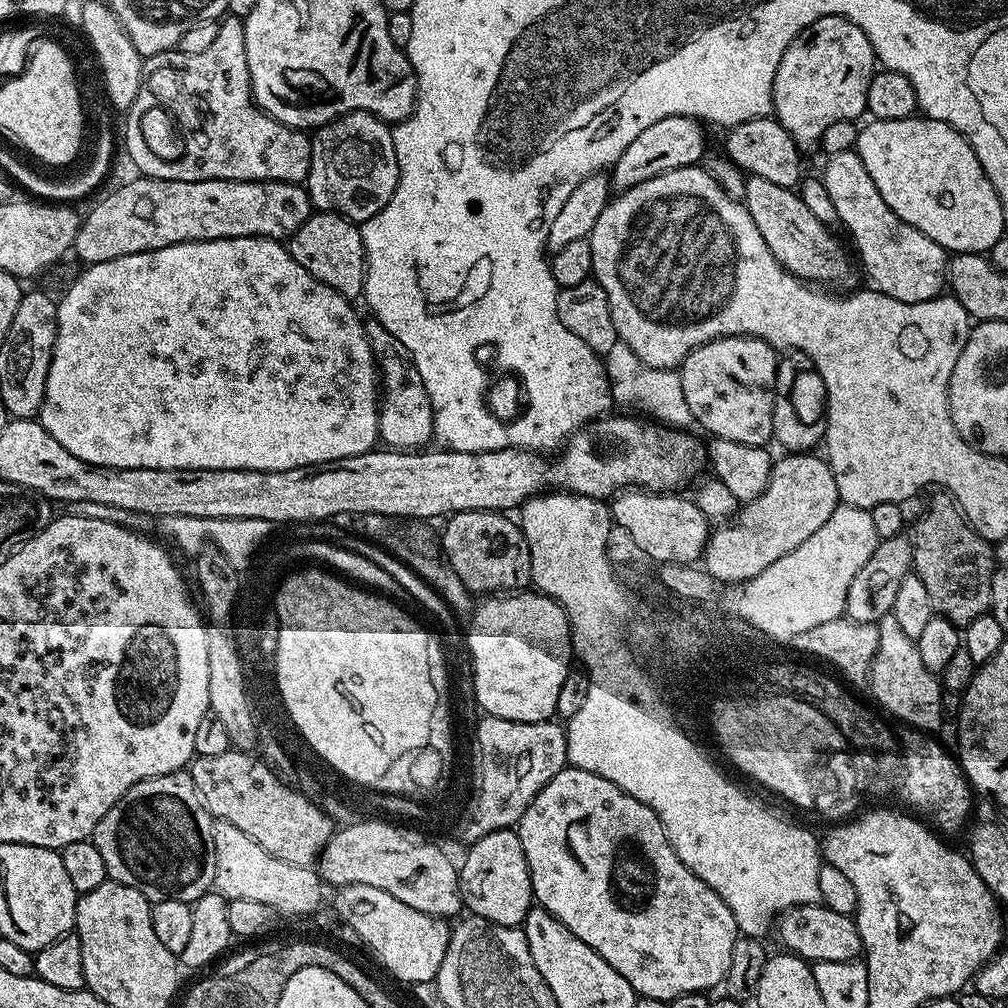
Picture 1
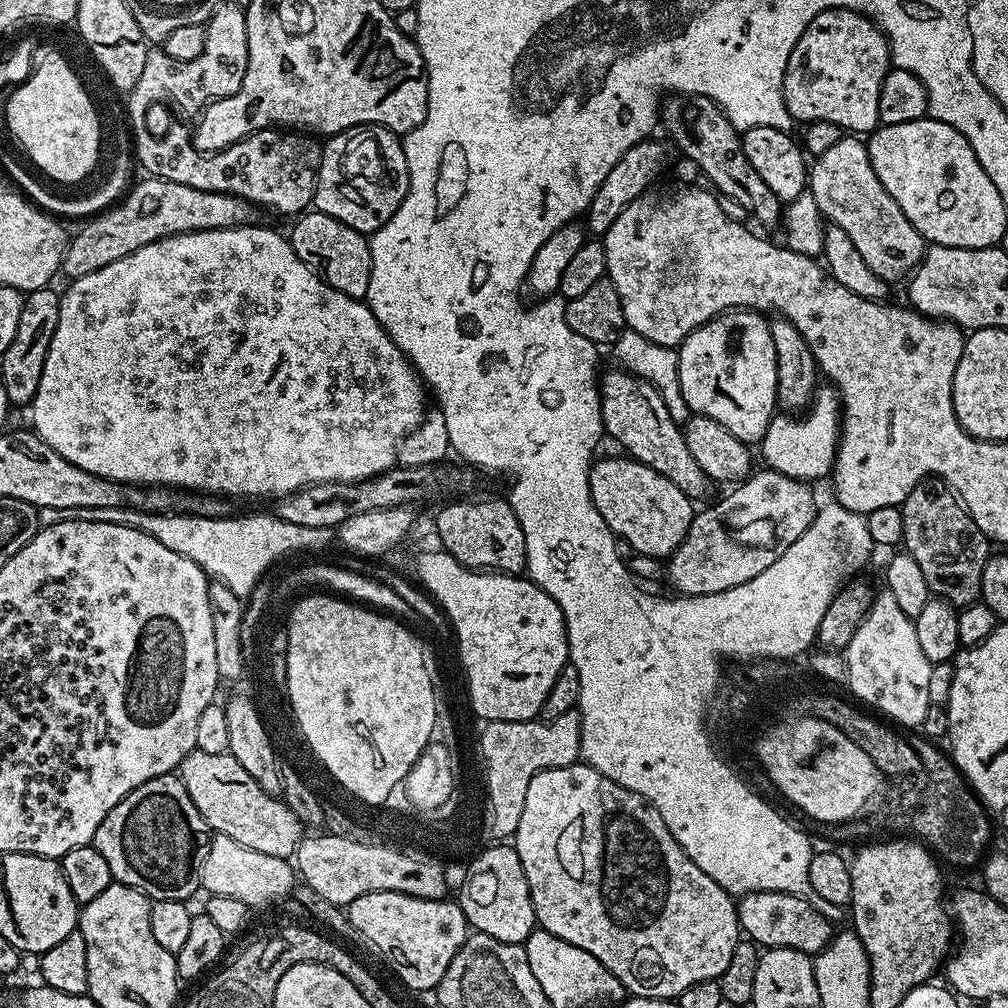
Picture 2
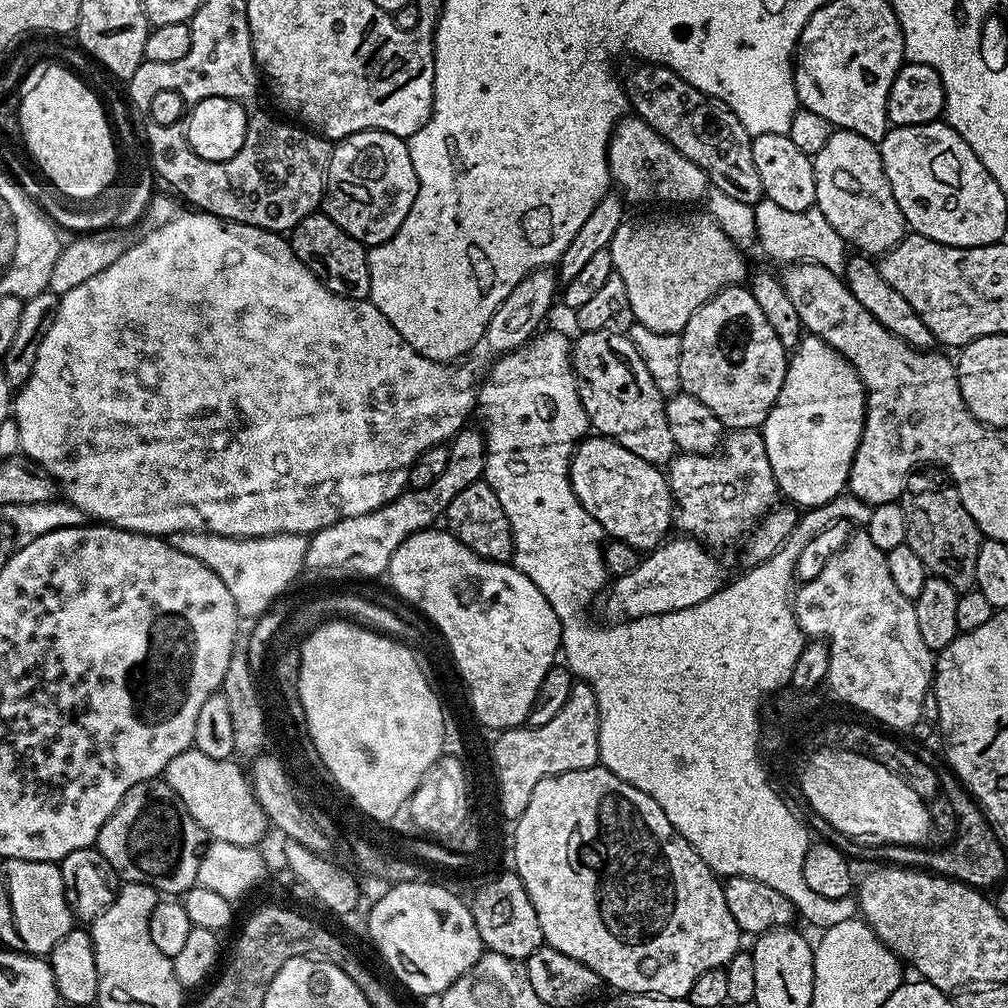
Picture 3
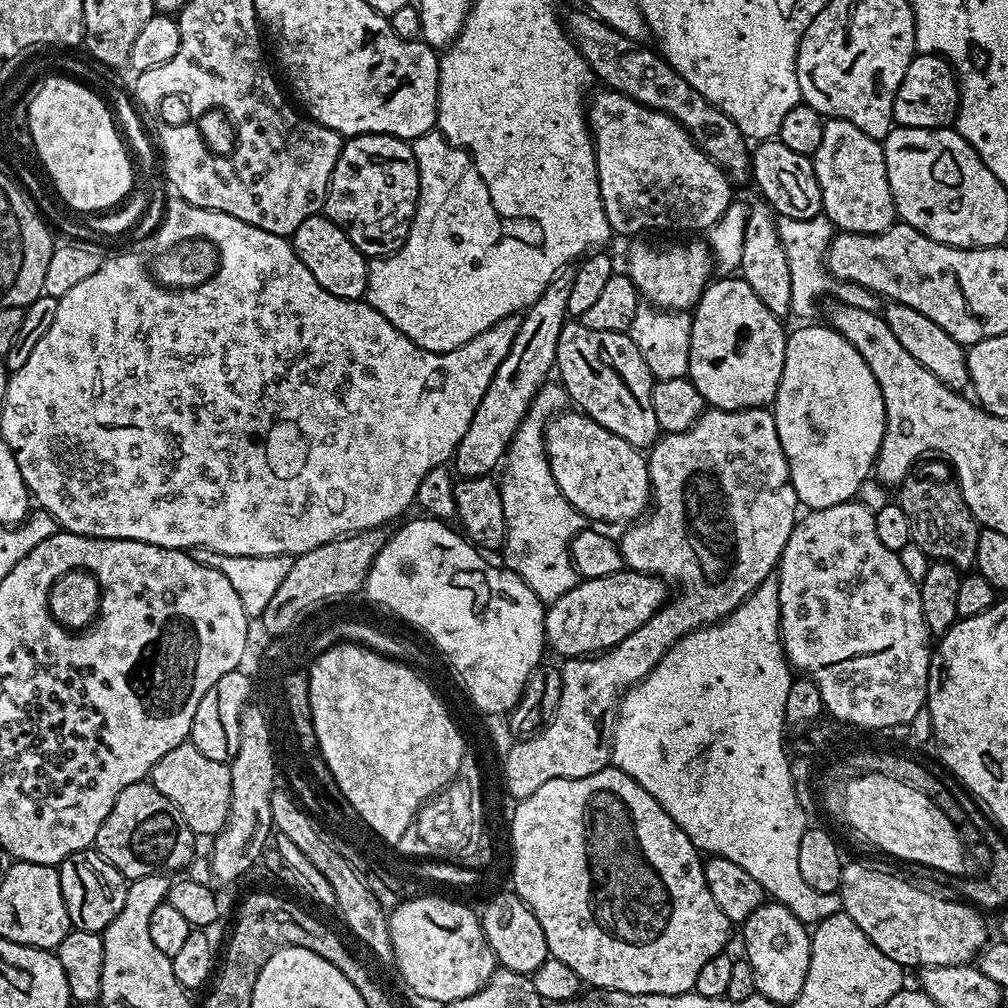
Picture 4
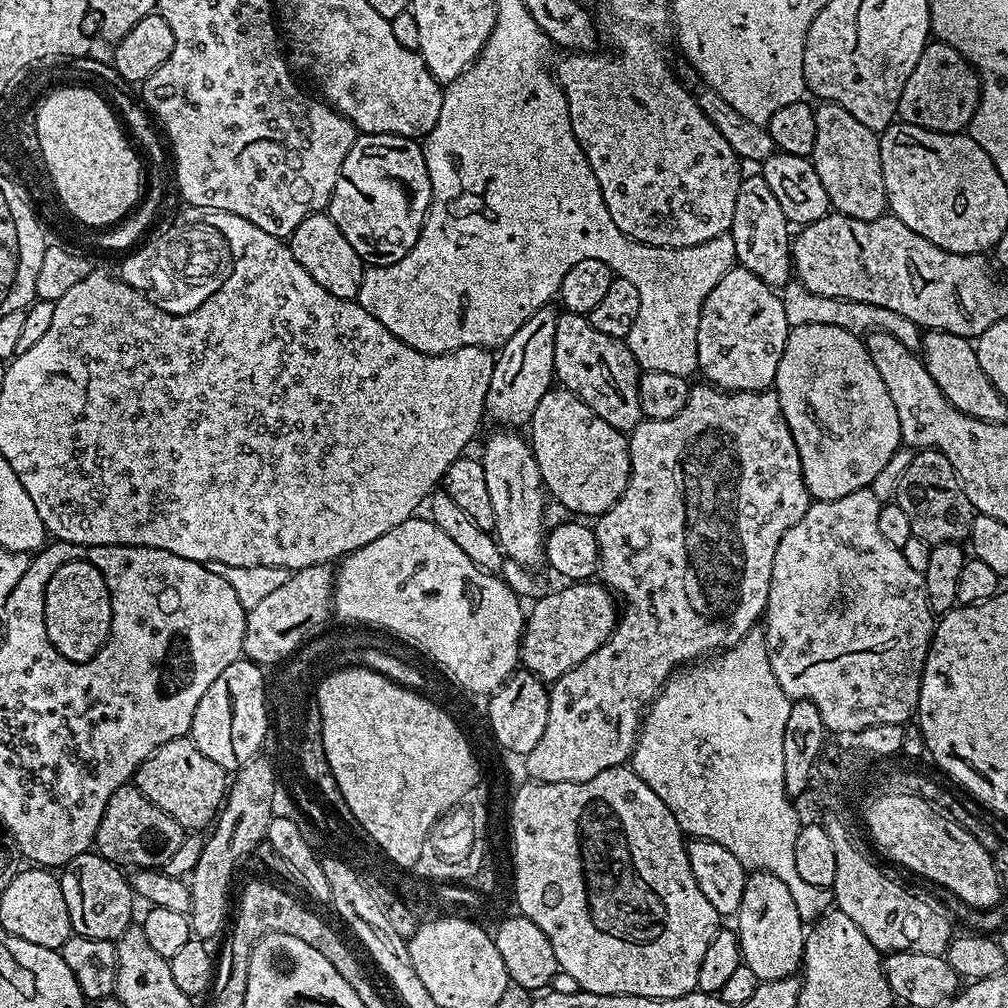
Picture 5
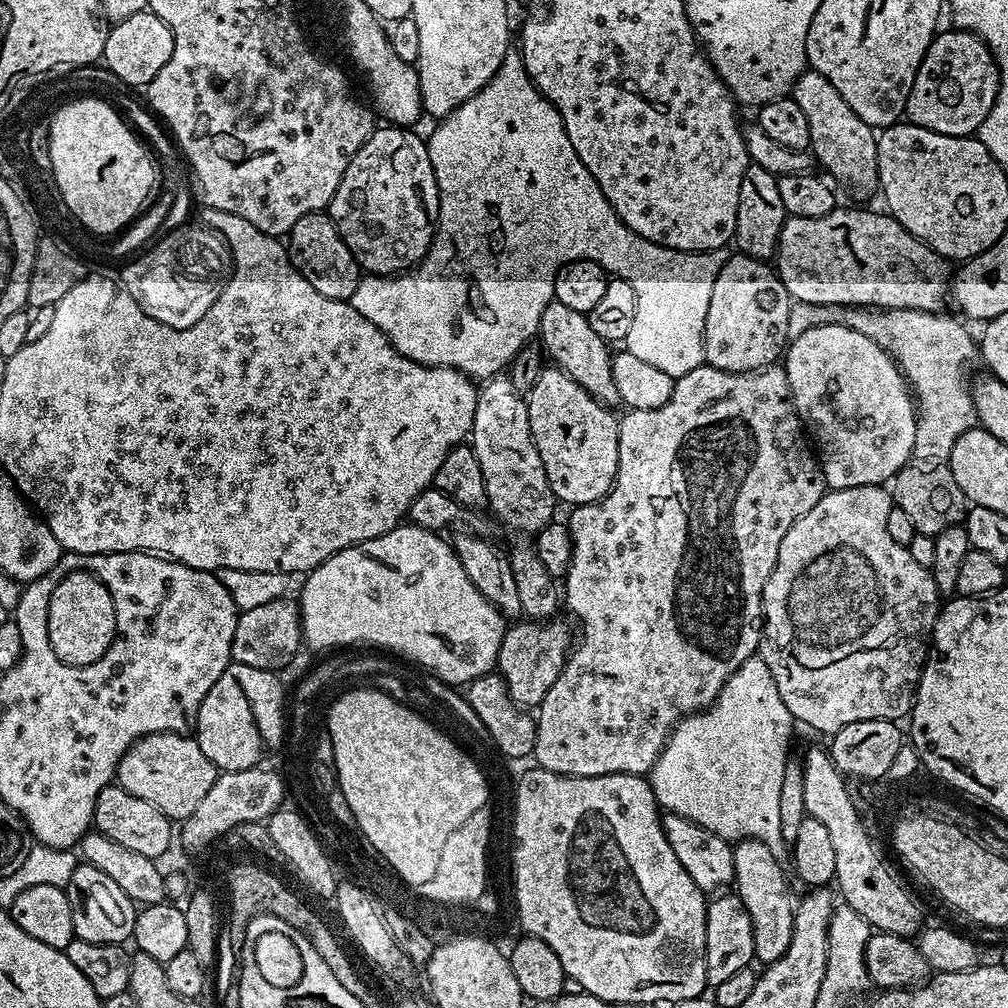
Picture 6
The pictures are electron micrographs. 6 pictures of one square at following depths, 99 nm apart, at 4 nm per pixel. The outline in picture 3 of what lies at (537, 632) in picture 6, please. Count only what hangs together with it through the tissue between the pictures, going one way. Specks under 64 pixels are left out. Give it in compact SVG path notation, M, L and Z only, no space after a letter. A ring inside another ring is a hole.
M695 538L680 539L684 540L665 540L660 547L651 549L634 570L611 581L603 600L604 608L612 615L613 621L637 620L643 616L693 608L724 587L726 577L719 562L712 557L715 555Z

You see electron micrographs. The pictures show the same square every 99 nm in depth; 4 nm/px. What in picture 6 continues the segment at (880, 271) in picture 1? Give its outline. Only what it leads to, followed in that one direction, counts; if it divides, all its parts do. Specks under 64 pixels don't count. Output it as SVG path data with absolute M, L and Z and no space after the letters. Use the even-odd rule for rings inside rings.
M811 70L800 73L790 96L802 106L806 122L810 122L810 152L815 163L821 164L833 181L841 180L852 188L875 189L878 184L878 136L870 125L854 114L854 110L850 110L850 106L846 106L846 98L842 98L822 74Z

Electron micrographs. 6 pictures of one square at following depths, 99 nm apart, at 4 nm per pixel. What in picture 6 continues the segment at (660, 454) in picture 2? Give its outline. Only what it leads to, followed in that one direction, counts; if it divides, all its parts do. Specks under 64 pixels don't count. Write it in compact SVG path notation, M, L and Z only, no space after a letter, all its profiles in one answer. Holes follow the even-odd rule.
M553 299L552 303L542 310L538 340L544 343L543 351L553 356L555 367L565 372L582 390L586 390L599 404L616 406L620 404L618 386L614 386L612 373L613 353L608 352L609 341L598 338L594 334L585 313L570 310L570 306L562 306L562 302Z

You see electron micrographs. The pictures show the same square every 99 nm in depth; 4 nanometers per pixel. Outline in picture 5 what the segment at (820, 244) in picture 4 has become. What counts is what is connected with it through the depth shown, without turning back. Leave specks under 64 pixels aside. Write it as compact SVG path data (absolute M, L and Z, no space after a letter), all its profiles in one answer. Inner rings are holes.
M790 282L782 290L781 300L789 327L797 328L802 325L838 326L847 332L857 334L867 333L869 330L885 332L898 338L907 348L915 349L922 340L922 330L910 318L902 318L902 314L894 314L894 310L886 310L882 306L870 306L866 302L853 300L835 300L819 296L806 290L799 282Z

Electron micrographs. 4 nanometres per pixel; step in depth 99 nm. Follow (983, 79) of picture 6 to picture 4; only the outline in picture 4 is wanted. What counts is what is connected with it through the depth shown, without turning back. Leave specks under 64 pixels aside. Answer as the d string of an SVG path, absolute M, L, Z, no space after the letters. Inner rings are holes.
M917 54L906 66L906 78L898 86L892 119L902 128L946 128L955 121L960 109L960 84L952 65L942 56Z

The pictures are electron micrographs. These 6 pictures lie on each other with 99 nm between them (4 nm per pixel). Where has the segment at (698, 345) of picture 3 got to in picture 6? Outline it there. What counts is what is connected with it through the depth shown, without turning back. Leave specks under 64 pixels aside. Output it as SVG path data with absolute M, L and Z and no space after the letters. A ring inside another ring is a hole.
M743 254L729 255L714 282L710 310L706 310L706 363L727 372L757 372L760 368L777 363L790 340L787 319L792 304L775 267Z

